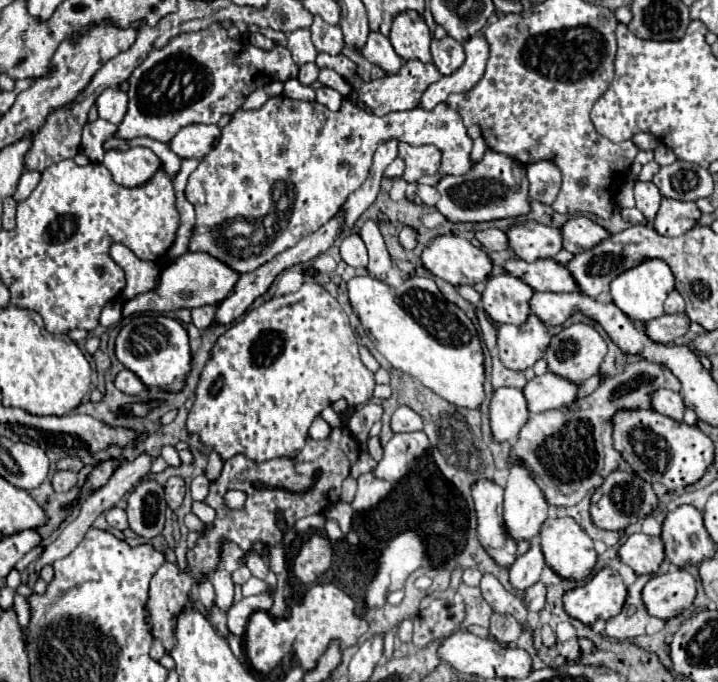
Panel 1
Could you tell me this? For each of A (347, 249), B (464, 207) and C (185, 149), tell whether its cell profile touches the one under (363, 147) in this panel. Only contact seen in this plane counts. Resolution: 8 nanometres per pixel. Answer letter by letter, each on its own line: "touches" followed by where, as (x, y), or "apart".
A: apart
B: touches (458, 174)
C: touches (214, 144)

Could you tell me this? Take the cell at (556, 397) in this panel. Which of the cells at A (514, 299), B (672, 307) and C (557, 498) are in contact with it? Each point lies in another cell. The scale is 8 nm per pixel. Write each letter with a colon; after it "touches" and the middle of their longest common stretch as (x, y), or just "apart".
A: apart
B: apart
C: touches (548, 410)

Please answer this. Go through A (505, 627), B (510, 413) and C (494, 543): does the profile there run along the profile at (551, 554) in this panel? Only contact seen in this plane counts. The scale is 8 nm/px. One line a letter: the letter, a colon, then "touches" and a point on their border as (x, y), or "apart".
A: apart
B: apart
C: apart

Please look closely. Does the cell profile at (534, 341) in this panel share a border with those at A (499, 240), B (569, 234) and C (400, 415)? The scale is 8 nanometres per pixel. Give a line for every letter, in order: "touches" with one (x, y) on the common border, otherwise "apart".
A: apart
B: apart
C: apart

